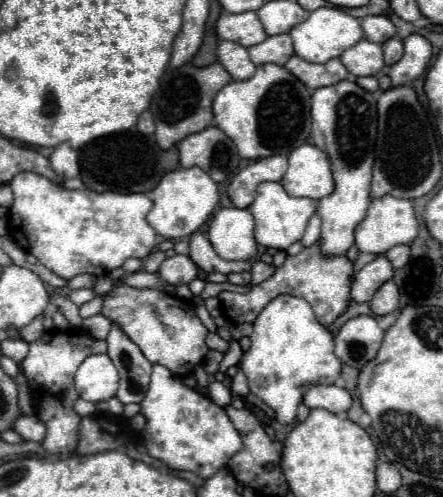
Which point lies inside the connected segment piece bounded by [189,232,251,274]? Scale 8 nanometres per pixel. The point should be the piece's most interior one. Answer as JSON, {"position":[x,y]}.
{"position":[201,252]}

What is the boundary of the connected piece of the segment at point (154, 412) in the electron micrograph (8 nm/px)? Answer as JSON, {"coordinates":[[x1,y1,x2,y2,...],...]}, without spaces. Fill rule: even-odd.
{"coordinates":[[161,364,153,366,147,396,141,402,141,414,147,420,141,432,145,450,173,472,195,472,207,480,241,450,241,436,237,436,229,416,225,416,225,408,211,402,197,388,185,386]]}

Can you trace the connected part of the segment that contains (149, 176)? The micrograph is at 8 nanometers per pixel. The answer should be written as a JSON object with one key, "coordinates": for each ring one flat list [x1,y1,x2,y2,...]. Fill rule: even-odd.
{"coordinates":[[131,130,89,142,79,150,79,162,81,162,81,180,89,190,95,192,117,190,123,194,149,192,159,184,165,172,179,168,179,152,175,146,169,150,161,150,151,136,143,136]]}

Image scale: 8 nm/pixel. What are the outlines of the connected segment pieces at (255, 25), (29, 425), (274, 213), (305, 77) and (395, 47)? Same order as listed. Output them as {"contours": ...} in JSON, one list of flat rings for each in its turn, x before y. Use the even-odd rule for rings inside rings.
{"contours":[[[255,12,243,14,221,14,217,20,217,34,221,40,233,40,245,48,255,46,267,38,265,28]],[[19,416,13,422,13,430,23,438,23,440,33,440,41,442,45,438,45,426,37,420,37,416]],[[263,182,257,188,257,198,249,210,255,218,255,240,267,248,287,250,293,242,301,240,309,218,315,214,315,202,309,198,289,196,279,182]],[[291,56,289,62,285,64,285,68,289,72,293,72,311,90,321,88,321,86,329,86,329,84,337,84,337,82,349,78,349,72,341,64,339,58,333,58,325,64,313,64,313,62,307,62,299,56]],[[391,38,383,44,383,52,385,52,385,64,391,66,403,56,403,42,399,38]]]}

